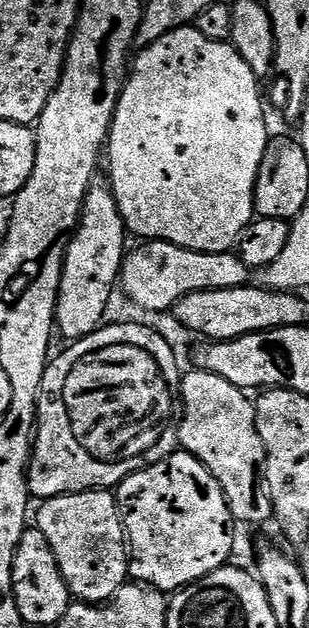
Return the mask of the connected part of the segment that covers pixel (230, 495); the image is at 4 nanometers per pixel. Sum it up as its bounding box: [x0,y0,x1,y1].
[178,369,274,525]

